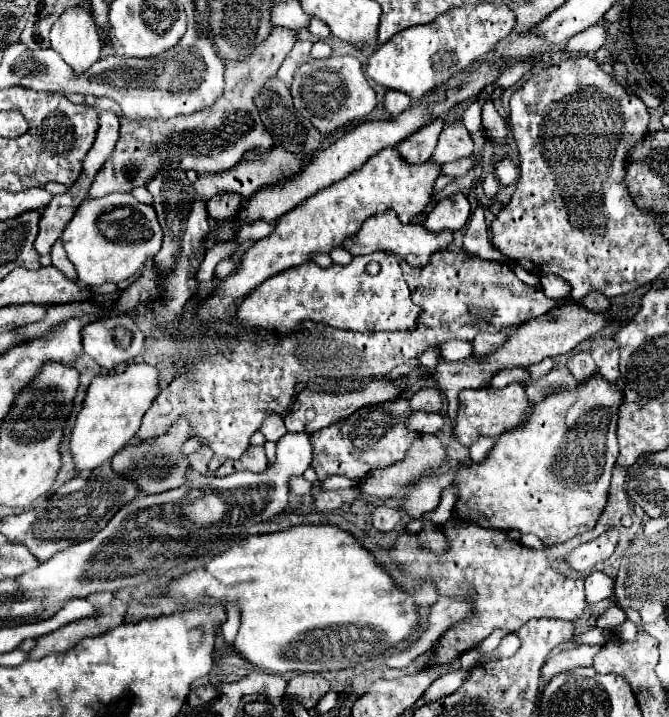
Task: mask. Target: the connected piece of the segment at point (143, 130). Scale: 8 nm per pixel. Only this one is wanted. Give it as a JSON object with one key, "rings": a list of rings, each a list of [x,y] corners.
{"rings":[[[273,29],[273,33],[255,49],[253,57],[241,63],[227,61],[223,95],[213,105],[209,105],[209,109],[185,117],[173,117],[167,121],[129,121],[121,117],[119,141],[109,159],[105,161],[103,169],[95,175],[95,181],[89,189],[89,197],[103,197],[113,191],[131,191],[135,187],[147,185],[149,177],[157,175],[163,165],[193,169],[199,175],[209,175],[231,169],[243,159],[245,153],[269,151],[273,147],[273,137],[259,121],[257,107],[249,99],[245,99],[245,95],[255,95],[255,87],[263,87],[269,77],[276,75],[285,55],[293,49],[297,33],[299,31],[293,29]]]}

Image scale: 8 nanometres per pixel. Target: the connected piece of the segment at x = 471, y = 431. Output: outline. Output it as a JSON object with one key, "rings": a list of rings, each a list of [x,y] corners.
{"rings":[[[511,383],[503,389],[465,389],[459,393],[459,409],[455,417],[453,435],[469,447],[479,435],[499,437],[503,431],[509,431],[525,421],[525,415],[529,411],[525,387],[519,383]]]}

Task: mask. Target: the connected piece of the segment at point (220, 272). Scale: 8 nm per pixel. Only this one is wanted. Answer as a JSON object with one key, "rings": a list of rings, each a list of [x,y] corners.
{"rings":[[[225,259],[225,261],[221,261],[219,265],[217,265],[217,269],[215,269],[215,277],[217,279],[225,279],[229,273],[233,273],[233,271],[237,271],[237,263],[233,261],[233,259]]]}

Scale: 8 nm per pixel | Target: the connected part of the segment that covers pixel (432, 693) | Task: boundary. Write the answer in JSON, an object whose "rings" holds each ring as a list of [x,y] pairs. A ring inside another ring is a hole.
{"rings":[[[463,669],[445,673],[443,677],[439,677],[439,679],[423,693],[423,699],[425,699],[425,701],[435,701],[435,699],[441,699],[441,697],[445,697],[445,695],[457,691],[457,689],[465,683],[467,675],[469,675],[469,673],[463,671]]]}

